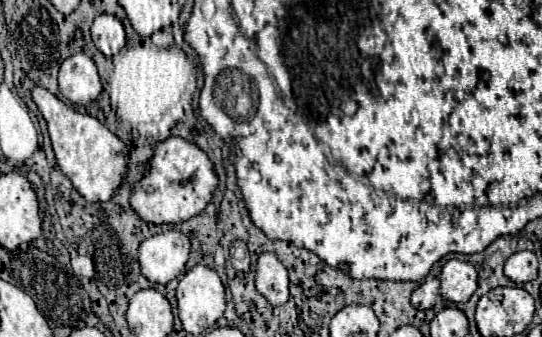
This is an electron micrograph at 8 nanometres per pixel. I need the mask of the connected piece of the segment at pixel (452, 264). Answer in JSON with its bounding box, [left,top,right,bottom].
[440,260,478,302]

